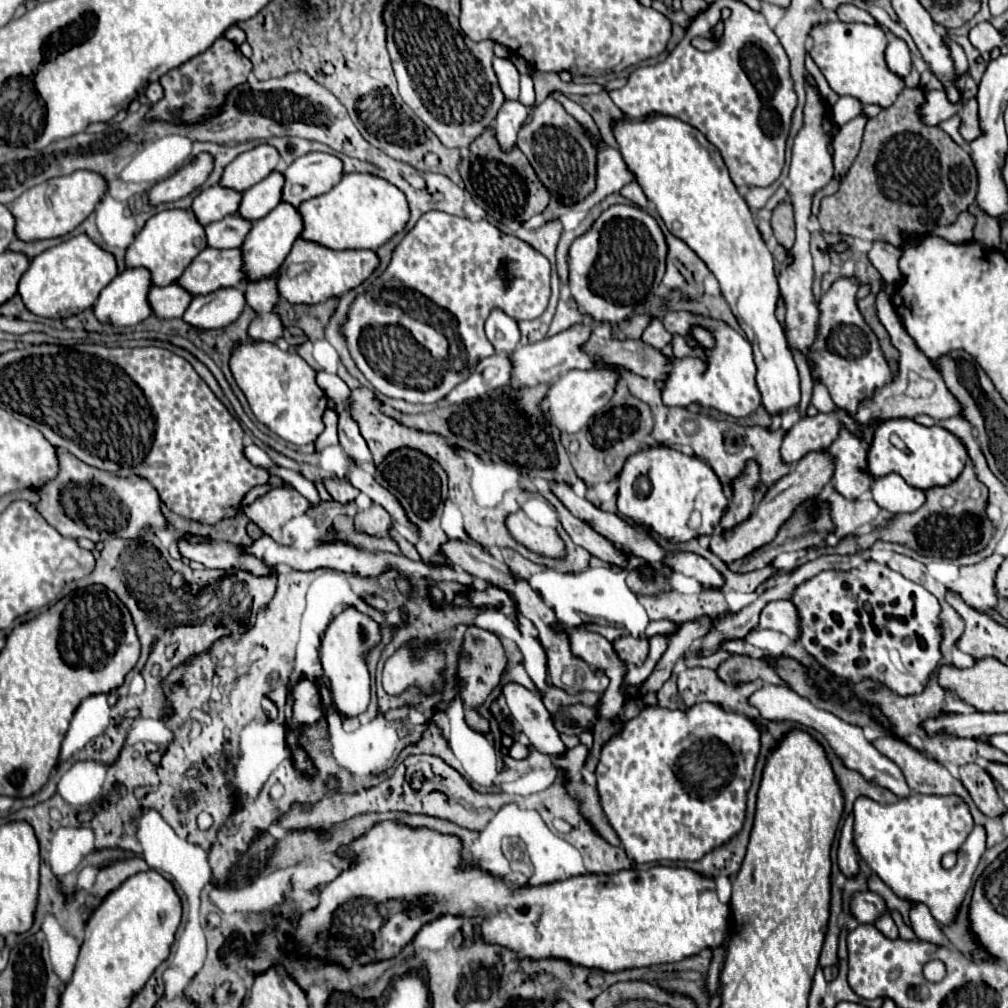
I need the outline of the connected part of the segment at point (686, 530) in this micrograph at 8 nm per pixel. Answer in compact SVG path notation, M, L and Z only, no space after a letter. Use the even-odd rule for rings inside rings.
M656 447L634 453L624 461L618 475L618 511L638 525L650 527L650 531L670 543L684 543L700 535L712 535L726 509L728 499L712 467L698 457L674 449ZM692 513L700 513L698 529L688 527Z

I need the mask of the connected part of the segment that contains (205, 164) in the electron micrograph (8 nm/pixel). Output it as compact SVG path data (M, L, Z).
M200 153L192 159L192 163L188 163L186 167L182 167L180 171L176 171L172 177L156 183L150 191L148 191L148 201L150 205L160 205L160 203L170 203L176 199L186 197L188 193L192 193L196 187L200 187L206 177L212 171L212 157L208 153Z

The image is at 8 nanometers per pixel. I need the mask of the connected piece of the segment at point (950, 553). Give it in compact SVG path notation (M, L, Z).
M972 465L964 467L962 475L958 477L956 483L948 487L932 487L926 491L926 503L910 515L894 515L884 527L874 529L868 535L848 535L842 537L838 545L834 547L814 547L810 549L802 559L796 561L792 569L778 569L768 581L764 581L764 587L774 587L776 579L780 575L790 575L794 569L804 565L806 561L812 561L820 555L854 555L854 553L864 553L870 549L876 541L890 541L890 543L900 543L908 549L912 549L918 555L924 557L944 557L944 559L958 559L962 555L972 555L982 551L990 539L994 537L994 525L986 515L986 501L988 501L988 489L984 483L978 481L976 471Z

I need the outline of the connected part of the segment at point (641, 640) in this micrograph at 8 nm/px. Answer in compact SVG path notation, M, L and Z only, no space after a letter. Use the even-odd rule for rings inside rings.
M618 637L612 643L612 647L624 663L632 663L638 667L648 657L648 639L646 637Z

